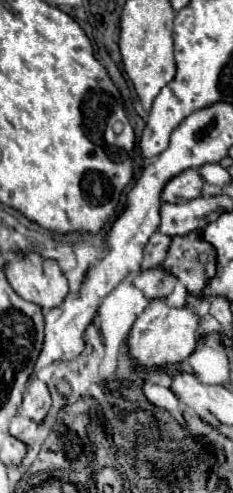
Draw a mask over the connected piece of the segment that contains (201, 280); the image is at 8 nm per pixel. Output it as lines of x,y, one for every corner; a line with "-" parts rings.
201,231
173,237
163,269
175,275
195,299
205,299
203,289
215,277
217,253
201,239

